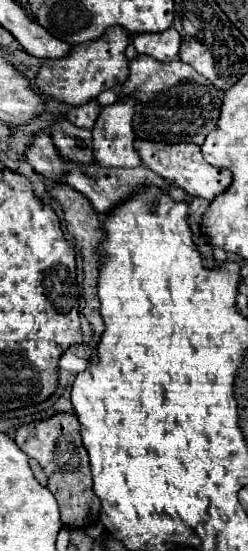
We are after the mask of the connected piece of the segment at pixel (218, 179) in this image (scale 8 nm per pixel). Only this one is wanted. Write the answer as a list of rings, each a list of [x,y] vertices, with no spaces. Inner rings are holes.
[[[137,140],[135,150],[139,152],[143,164],[149,170],[153,170],[157,176],[165,178],[173,186],[179,186],[181,190],[185,190],[187,194],[191,194],[195,198],[203,198],[203,200],[211,202],[215,196],[223,194],[231,186],[231,172],[225,168],[215,168],[215,166],[207,164],[203,160],[201,148],[195,144],[169,146],[169,144],[153,144],[153,142],[145,142],[145,140]]]

